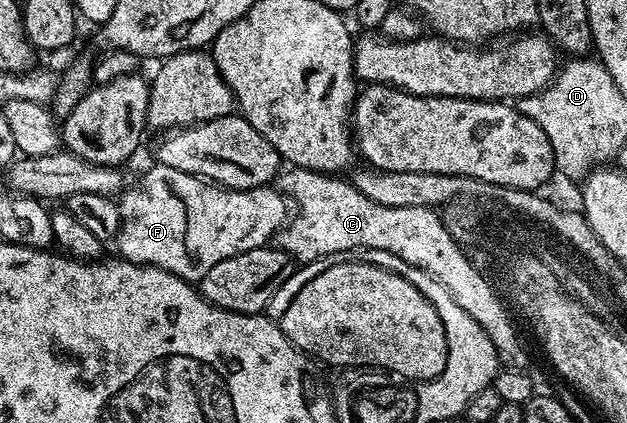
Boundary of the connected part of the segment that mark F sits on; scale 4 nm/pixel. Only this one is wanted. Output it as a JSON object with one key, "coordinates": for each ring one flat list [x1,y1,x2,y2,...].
{"coordinates":[[153,164,153,169,148,169,141,179,141,189,125,188,124,192,119,194,118,204,120,207,120,234,116,236,114,242,115,248,120,248,119,256,125,261,132,261,136,265,153,265,162,271,170,271,174,275,178,275,184,281,199,283,206,275,206,271,210,271,210,267,214,267,217,263,222,263,222,259,230,259,234,255,242,255,242,251,250,251,251,249,263,249,269,244,268,241,277,236,280,230,284,228,290,217,290,205,283,193,276,187,261,187,259,189,225,189,211,181,204,180,203,177,195,177,186,171,178,171,174,167,166,167,165,165]]}

